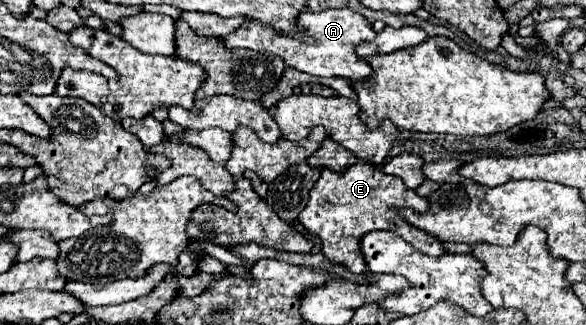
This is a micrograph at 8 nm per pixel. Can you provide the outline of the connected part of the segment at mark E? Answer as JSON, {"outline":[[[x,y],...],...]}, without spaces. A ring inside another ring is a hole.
{"outline":[[[359,160],[345,172],[333,172],[329,168],[321,170],[319,180],[309,192],[309,202],[299,214],[299,222],[305,226],[307,234],[319,236],[321,252],[327,260],[347,268],[353,274],[363,274],[367,270],[367,266],[363,264],[363,254],[359,252],[359,240],[371,230],[389,230],[401,234],[405,242],[415,244],[415,248],[427,256],[439,256],[445,252],[441,242],[437,242],[433,236],[427,236],[425,232],[415,230],[415,226],[407,224],[401,216],[397,216],[393,208],[413,208],[425,212],[427,200],[405,188],[401,178],[383,174],[369,162],[365,164],[363,160]]]}

